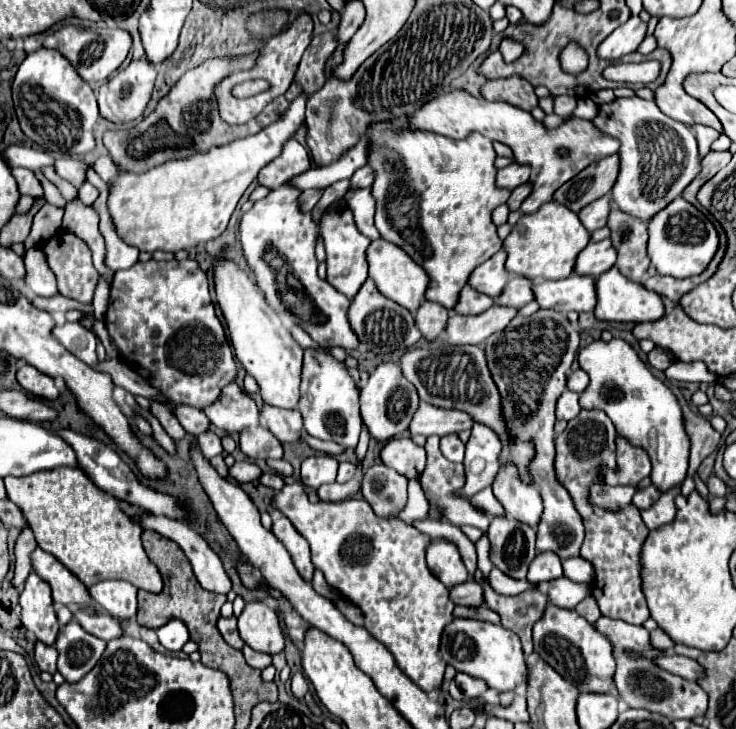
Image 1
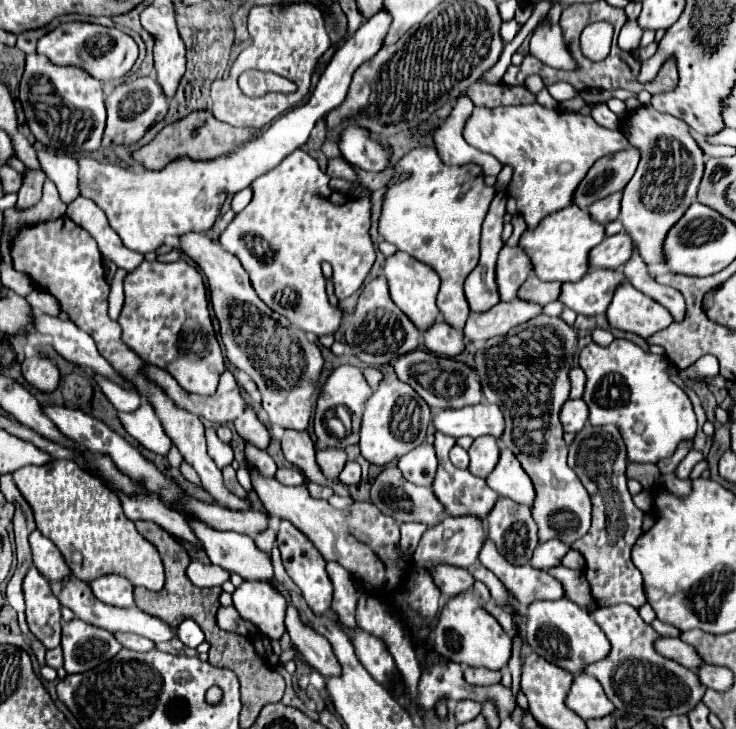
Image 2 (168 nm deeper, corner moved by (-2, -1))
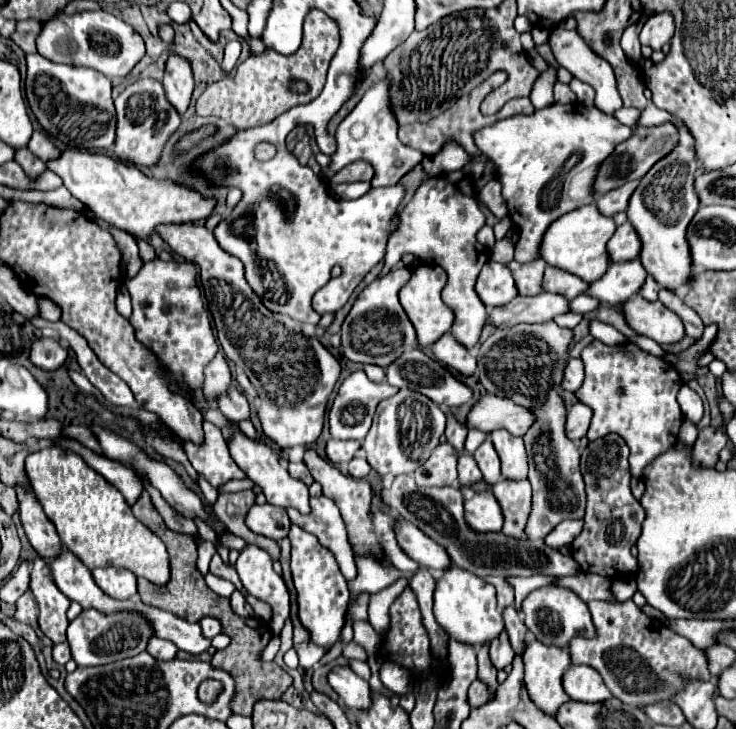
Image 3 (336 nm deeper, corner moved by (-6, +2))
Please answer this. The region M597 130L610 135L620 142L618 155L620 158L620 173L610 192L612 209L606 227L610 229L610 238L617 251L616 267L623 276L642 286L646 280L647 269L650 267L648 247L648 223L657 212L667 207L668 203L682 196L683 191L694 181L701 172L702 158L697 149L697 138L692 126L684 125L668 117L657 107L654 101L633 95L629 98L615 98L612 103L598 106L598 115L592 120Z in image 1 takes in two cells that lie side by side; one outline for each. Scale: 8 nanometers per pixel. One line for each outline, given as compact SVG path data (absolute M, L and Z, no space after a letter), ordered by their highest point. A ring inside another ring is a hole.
M633 95L629 98L615 98L612 103L598 106L598 115L592 120L597 130L610 135L620 142L618 155L620 158L620 173L610 192L612 204L626 215L636 217L642 223L648 224L657 212L667 207L668 203L682 196L683 191L701 172L702 158L697 149L697 138L692 126L684 125L668 117L657 107L654 101Z
M613 205L606 227L610 229L611 242L618 253L617 269L630 281L644 286L650 267L648 224L626 215Z

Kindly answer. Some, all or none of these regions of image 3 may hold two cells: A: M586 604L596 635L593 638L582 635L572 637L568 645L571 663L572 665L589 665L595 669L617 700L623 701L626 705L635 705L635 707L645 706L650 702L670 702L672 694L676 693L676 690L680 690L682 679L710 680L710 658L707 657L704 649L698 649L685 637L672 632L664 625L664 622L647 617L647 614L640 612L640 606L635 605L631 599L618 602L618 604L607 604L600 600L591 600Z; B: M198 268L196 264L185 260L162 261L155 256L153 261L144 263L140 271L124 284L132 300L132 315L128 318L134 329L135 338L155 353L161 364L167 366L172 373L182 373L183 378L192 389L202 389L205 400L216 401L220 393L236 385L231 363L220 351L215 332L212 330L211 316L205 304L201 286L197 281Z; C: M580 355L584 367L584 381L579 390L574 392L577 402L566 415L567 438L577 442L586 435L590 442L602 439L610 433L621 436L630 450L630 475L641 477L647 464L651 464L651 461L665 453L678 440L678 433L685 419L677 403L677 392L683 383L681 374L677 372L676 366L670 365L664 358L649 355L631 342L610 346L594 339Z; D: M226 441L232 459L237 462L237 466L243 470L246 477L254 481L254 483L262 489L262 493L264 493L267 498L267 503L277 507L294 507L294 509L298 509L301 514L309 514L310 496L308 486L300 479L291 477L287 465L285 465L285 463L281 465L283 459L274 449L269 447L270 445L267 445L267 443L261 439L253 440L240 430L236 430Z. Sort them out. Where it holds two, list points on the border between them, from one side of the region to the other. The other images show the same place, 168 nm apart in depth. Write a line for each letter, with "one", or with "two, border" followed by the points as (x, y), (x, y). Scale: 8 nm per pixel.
A: one
B: two, border (219, 349), (203, 369), (202, 388)
C: two, border (577, 401), (585, 404), (591, 412), (586, 434)
D: one

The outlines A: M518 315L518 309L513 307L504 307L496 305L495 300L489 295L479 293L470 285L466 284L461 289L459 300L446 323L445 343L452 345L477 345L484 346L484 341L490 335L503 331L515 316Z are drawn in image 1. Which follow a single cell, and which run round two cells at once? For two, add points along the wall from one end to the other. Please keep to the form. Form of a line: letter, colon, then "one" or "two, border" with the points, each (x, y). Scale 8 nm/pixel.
A: two, border (494, 302), (487, 310), (478, 314), (464, 315), (457, 312), (451, 313)

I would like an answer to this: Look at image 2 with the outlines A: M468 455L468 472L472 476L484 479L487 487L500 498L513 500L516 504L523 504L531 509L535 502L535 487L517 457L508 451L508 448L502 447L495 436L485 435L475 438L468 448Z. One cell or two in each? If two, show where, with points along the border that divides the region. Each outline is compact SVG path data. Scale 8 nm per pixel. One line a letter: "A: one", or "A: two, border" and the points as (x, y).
A: two, border (501, 446), (496, 464), (485, 479)

